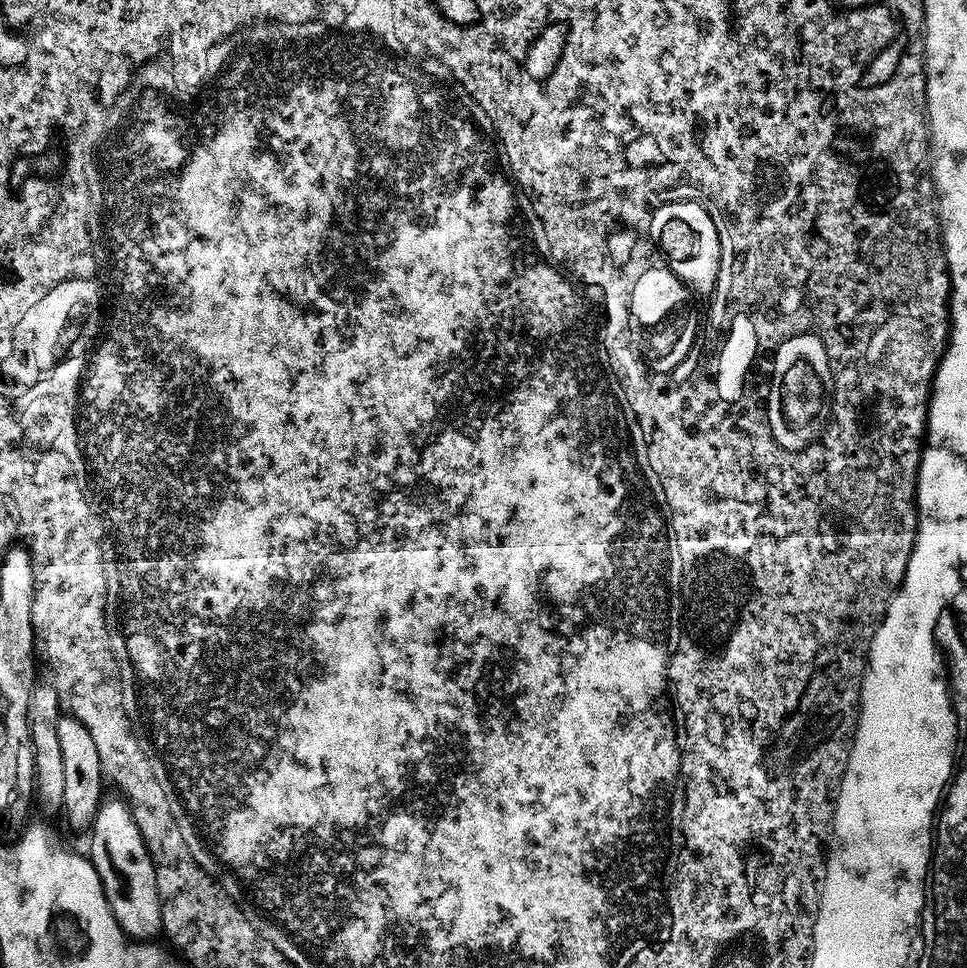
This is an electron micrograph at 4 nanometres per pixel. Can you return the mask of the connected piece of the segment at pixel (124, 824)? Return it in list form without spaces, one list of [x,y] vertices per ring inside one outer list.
[[[105,799],[92,819],[92,841],[86,849],[104,887],[106,902],[125,936],[151,941],[162,932],[162,910],[156,885],[156,867],[146,842],[123,799]]]

